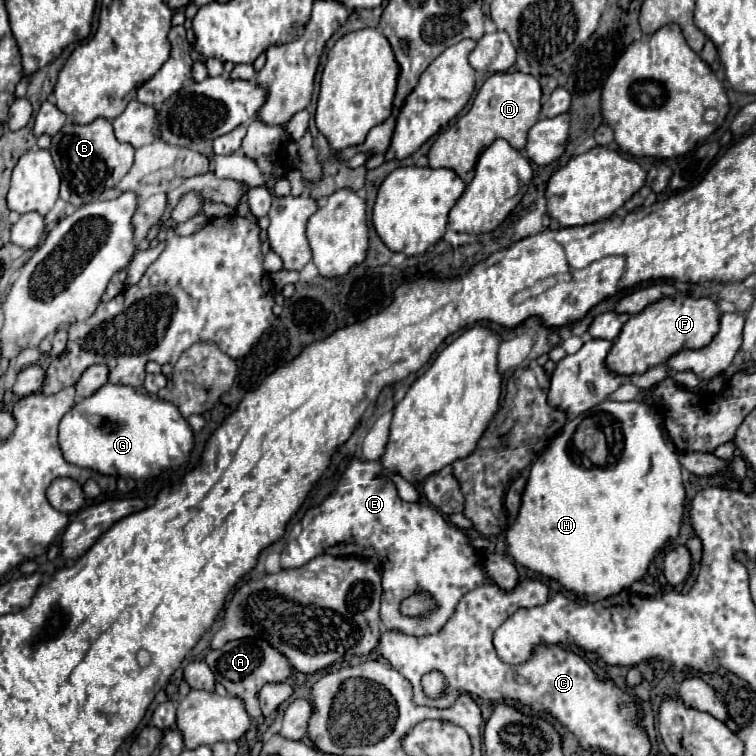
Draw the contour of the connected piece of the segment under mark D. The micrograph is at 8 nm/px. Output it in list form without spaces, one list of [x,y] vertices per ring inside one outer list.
[[[504,72],[492,74],[476,94],[476,100],[468,114],[458,118],[456,128],[444,130],[428,152],[428,160],[432,168],[448,168],[454,170],[466,184],[474,178],[474,166],[478,156],[498,138],[510,142],[512,148],[522,150],[526,146],[528,130],[540,118],[540,82],[522,72]]]

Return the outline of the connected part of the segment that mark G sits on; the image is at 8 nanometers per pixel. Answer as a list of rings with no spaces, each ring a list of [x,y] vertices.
[[[104,384],[96,394],[78,402],[60,422],[60,450],[66,462],[96,470],[104,476],[122,476],[132,480],[150,480],[164,470],[176,470],[190,460],[194,448],[194,432],[186,418],[172,406],[172,402],[154,400],[148,394],[140,394],[130,386]]]

